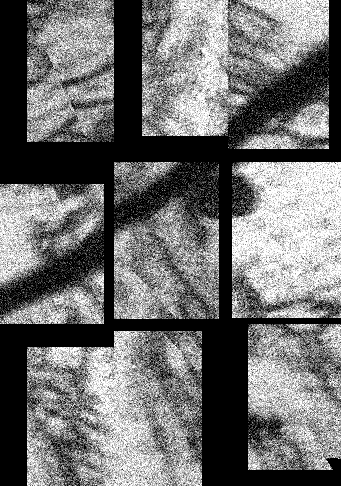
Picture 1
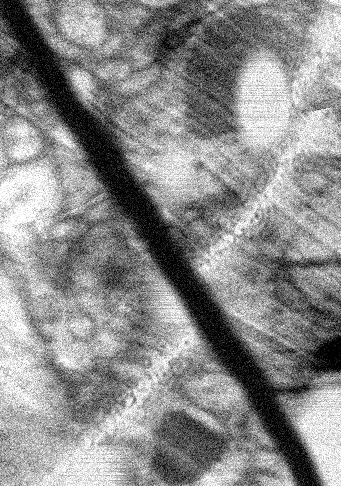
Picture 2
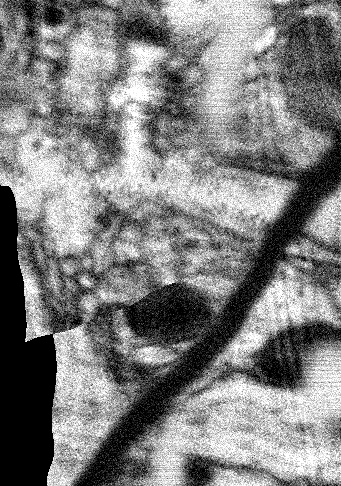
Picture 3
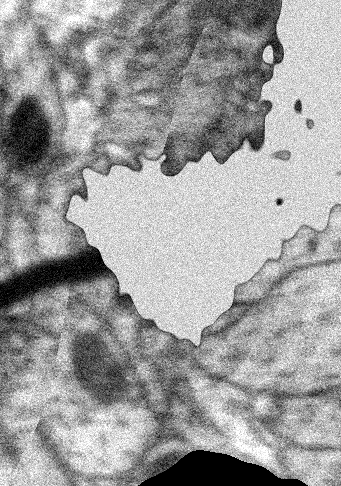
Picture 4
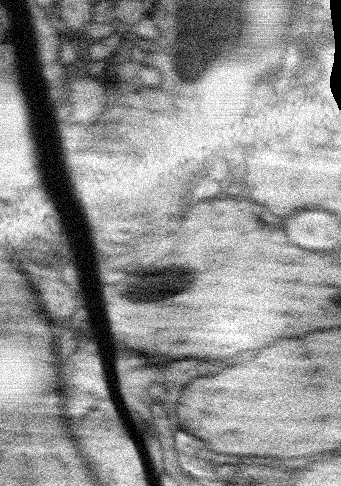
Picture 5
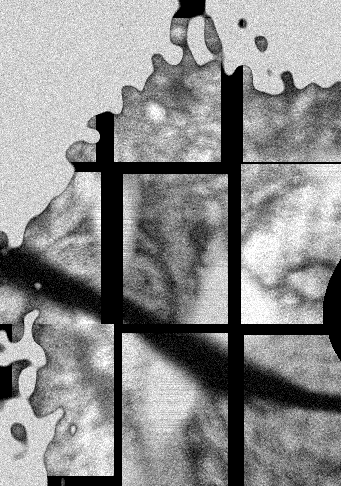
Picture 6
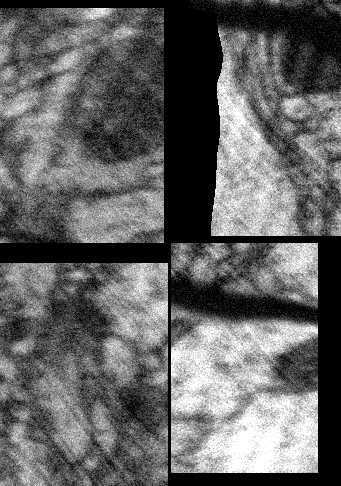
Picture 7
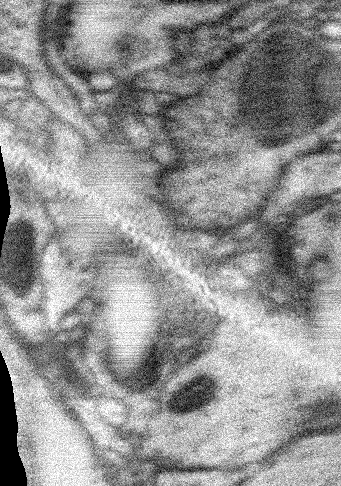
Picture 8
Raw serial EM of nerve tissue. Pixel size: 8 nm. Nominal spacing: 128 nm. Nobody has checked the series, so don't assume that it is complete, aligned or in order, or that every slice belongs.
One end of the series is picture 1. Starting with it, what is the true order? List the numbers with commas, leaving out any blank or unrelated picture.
1, 6, 4, 5, 2, 8, 7, 3

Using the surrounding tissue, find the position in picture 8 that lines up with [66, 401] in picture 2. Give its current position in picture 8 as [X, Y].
[104, 481]

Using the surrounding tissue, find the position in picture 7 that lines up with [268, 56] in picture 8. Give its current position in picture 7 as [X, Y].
[112, 67]

